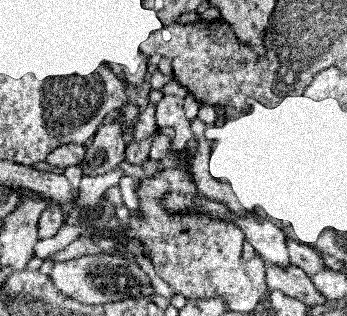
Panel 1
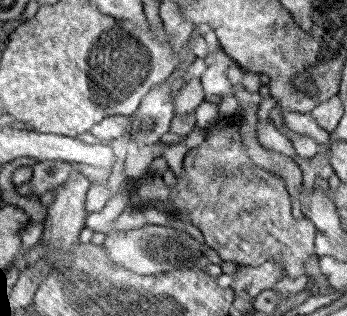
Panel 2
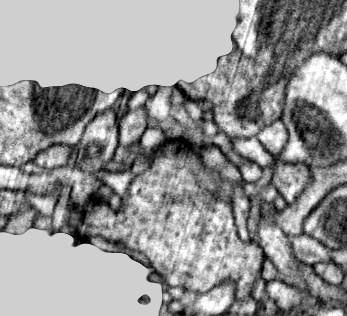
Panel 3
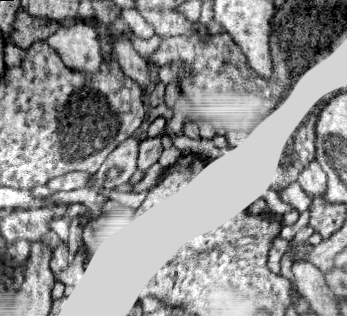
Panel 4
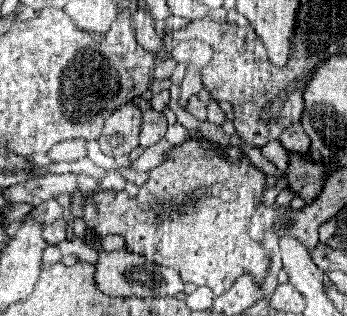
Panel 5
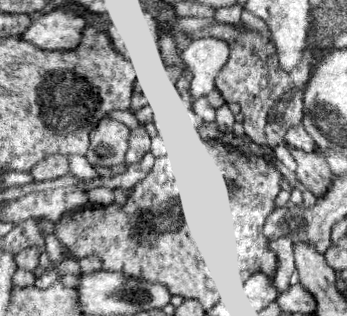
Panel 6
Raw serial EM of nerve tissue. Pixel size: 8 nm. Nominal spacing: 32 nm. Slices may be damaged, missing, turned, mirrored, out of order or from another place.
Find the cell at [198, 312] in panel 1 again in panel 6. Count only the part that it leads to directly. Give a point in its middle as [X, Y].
[259, 292]

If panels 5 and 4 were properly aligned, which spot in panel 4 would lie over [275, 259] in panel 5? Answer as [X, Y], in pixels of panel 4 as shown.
[292, 288]

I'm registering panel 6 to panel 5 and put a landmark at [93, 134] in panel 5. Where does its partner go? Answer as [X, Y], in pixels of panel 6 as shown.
[80, 150]

